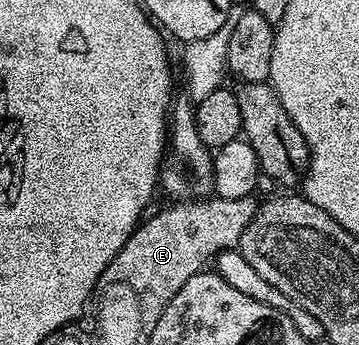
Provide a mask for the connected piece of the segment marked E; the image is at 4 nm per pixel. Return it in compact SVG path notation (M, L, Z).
M247 195L241 199L212 197L205 201L197 197L173 202L168 205L172 207L162 208L157 215L149 214L105 270L112 279L122 279L120 267L138 267L138 285L148 287L150 317L162 309L162 301L171 301L174 293L178 293L190 277L205 270L221 251L239 248L246 225L250 225L256 215L258 203L254 200L252 195Z

